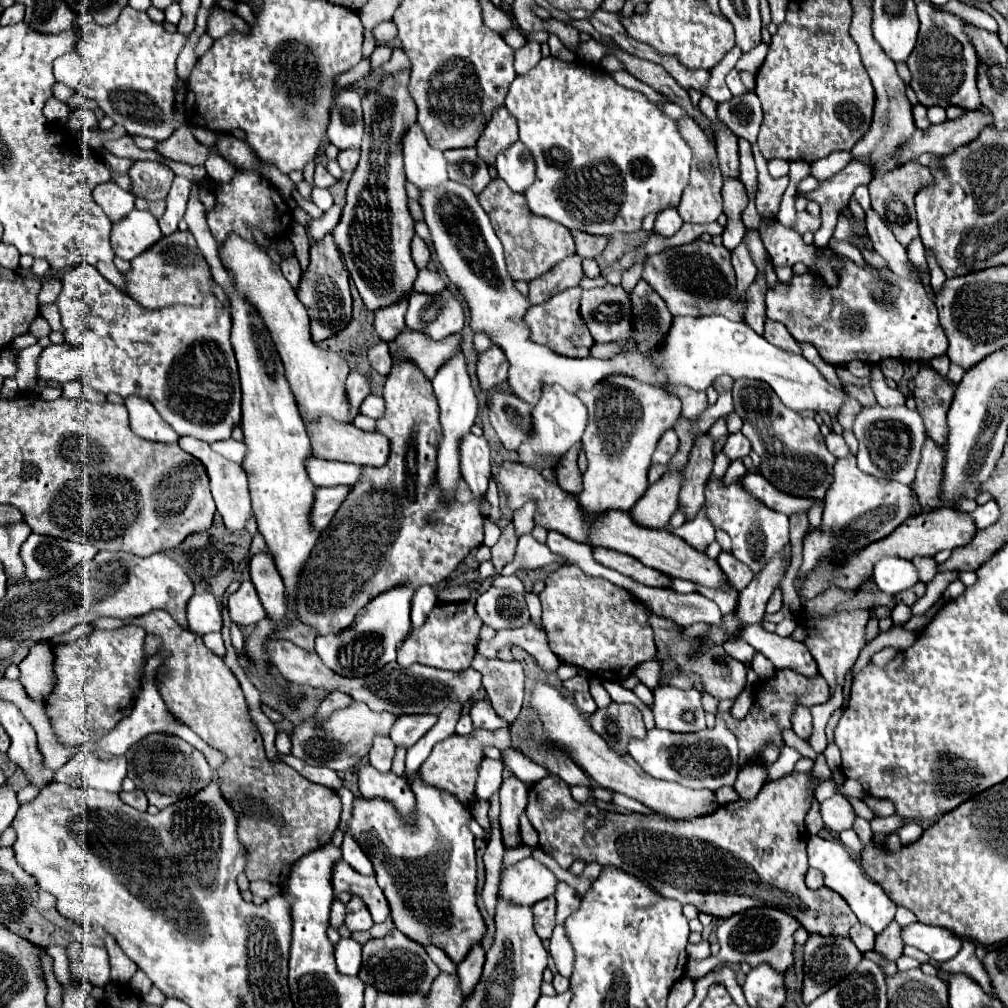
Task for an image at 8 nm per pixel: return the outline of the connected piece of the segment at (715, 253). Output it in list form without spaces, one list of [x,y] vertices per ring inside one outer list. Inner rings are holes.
[[[690,242],[668,248],[658,256],[650,256],[642,278],[664,298],[672,316],[712,316],[720,314],[728,320],[742,320],[746,302],[738,300],[736,276],[730,262],[730,252],[724,246],[708,242]]]

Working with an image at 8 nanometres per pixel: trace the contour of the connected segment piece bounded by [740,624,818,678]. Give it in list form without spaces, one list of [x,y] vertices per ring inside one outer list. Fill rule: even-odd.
[[[760,624],[744,628],[740,638],[754,646],[758,652],[762,652],[768,660],[772,660],[776,668],[790,668],[806,678],[814,678],[814,674],[818,676],[814,658],[810,656],[810,650],[804,642],[796,642],[794,638],[782,638],[774,632],[766,632]]]

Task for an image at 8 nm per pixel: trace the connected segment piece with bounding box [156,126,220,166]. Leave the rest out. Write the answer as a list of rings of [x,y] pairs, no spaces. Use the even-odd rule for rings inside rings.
[[[180,126],[168,140],[158,142],[156,152],[190,166],[202,166],[210,154],[220,154],[214,146],[200,144],[188,126]]]

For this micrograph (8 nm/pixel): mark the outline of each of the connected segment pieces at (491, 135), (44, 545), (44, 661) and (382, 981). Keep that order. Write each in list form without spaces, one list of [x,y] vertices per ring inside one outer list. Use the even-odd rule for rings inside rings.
[[[506,108],[494,110],[494,116],[486,124],[480,140],[476,142],[478,156],[488,164],[494,166],[496,156],[504,152],[508,146],[512,146],[518,140],[518,126],[514,124],[514,118],[506,114]]]
[[[30,534],[20,548],[20,558],[28,580],[46,580],[68,572],[80,562],[92,560],[96,552],[98,550],[88,542],[68,542]]]
[[[36,644],[30,648],[28,656],[18,664],[20,678],[26,694],[34,702],[44,702],[54,690],[54,648],[50,644]]]
[[[394,930],[384,938],[372,938],[362,946],[362,968],[358,978],[364,984],[372,984],[380,992],[428,992],[434,978],[440,974],[438,966],[430,960],[424,948],[406,938],[402,932]]]

